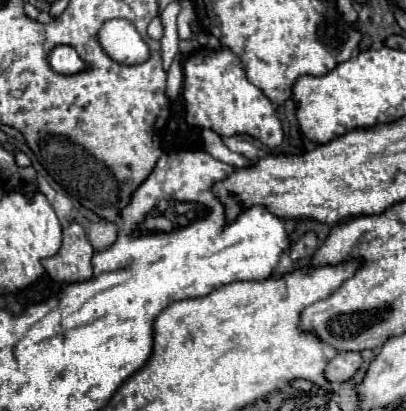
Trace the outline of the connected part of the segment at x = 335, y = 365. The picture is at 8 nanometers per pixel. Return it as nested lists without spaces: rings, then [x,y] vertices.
[[[340,351],[326,367],[324,371],[324,377],[334,383],[334,381],[340,381],[340,383],[346,383],[348,379],[352,379],[352,375],[358,371],[362,363],[362,357],[360,353],[348,353],[348,351]]]

